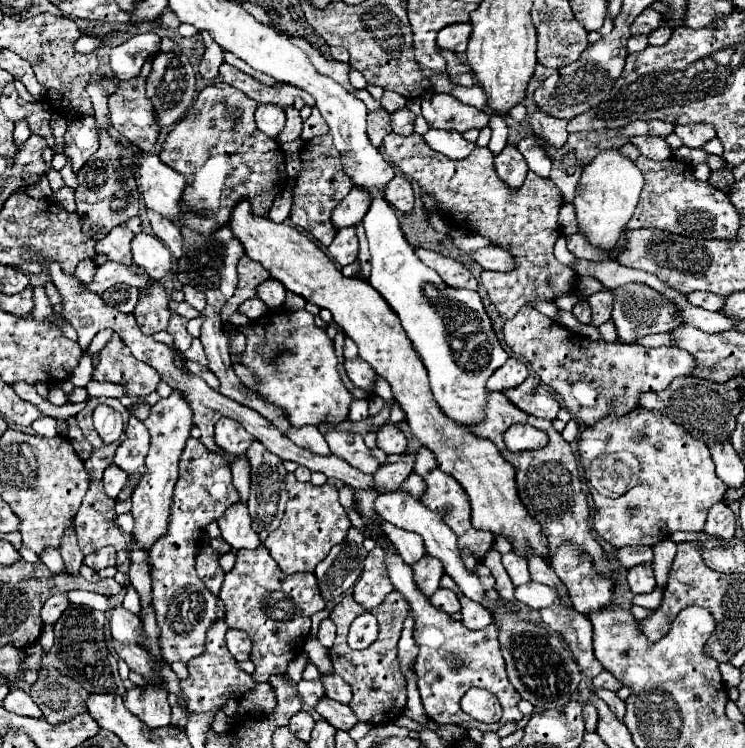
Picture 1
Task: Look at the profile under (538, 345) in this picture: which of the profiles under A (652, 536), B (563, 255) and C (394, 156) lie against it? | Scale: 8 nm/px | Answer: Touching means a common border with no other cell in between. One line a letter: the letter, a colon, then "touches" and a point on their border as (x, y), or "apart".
A: touches (611, 414)
B: apart
C: touches (517, 311)

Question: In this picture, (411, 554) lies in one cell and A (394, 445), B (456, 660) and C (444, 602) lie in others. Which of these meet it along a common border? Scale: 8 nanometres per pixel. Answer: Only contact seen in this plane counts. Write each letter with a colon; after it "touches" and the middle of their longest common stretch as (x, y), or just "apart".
A: apart
B: touches (394, 545)
C: apart

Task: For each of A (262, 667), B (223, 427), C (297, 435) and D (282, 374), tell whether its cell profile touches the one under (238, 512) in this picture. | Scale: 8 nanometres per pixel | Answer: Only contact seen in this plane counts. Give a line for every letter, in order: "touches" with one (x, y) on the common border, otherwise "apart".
A: touches (249, 549)
B: apart
C: apart
D: apart

